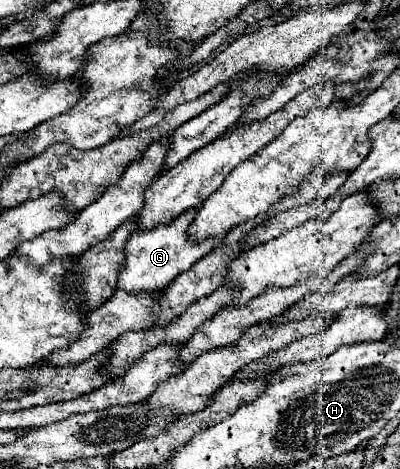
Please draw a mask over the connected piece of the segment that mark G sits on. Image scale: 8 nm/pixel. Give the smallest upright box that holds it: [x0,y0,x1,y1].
[117,210,225,294]

